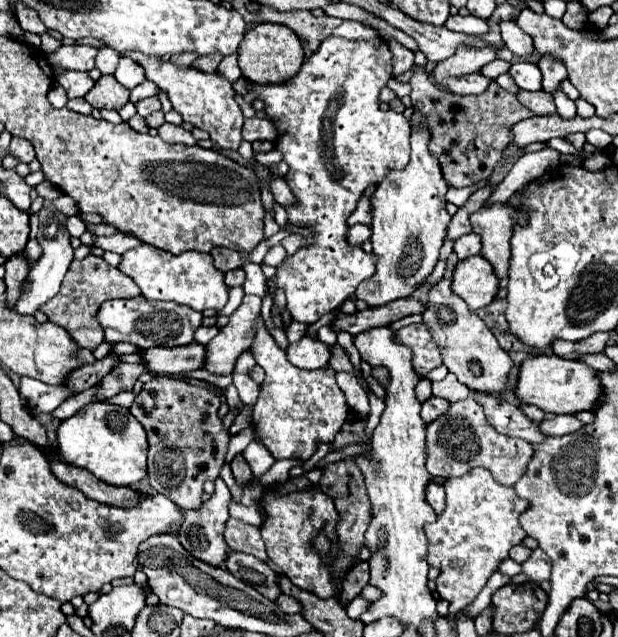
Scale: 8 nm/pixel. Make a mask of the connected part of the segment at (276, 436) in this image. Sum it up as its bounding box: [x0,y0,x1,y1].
[253,318,349,462]

